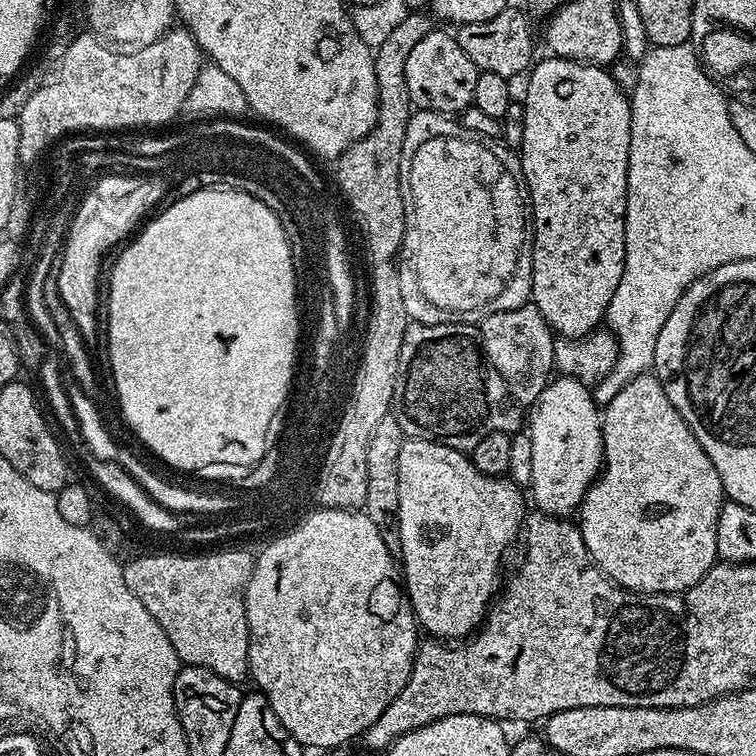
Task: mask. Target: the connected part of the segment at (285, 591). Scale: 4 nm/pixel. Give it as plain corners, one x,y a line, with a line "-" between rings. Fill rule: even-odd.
317,507
315,511
309,511
299,523
289,527
283,534
277,535
277,540
273,544
266,545
261,550
260,556
258,552
252,566
252,576
248,580
248,589
244,591
246,622
250,634
248,671
251,683
256,683
253,685
264,693
274,714
278,714
278,722
282,722
282,726
286,726
288,733
308,750
340,748
343,744
350,743
355,736
356,739
363,737
365,730
371,724
378,722
386,706
390,706
390,702
394,702
394,698
402,694
402,686
406,686
410,678
410,670
418,647
418,639
416,640
418,625
416,615
412,612
412,601
408,599
398,579
397,561
394,559
393,552
386,546
386,542
382,542
382,534
378,526
370,522
370,518
363,510

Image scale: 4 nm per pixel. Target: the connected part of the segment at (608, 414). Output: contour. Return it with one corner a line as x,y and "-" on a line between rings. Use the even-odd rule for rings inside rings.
655,375
634,378
602,412
604,462
602,474
578,509
578,527
592,560
608,579
629,592
679,594
693,588
717,563
716,527
720,507
726,503
724,487
714,462
698,438
674,410

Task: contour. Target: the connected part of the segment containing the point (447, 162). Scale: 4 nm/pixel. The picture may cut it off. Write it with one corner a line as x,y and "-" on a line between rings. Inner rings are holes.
432,140
432,144
420,148
420,156
416,156
416,164
412,164
412,196
416,196
416,204
410,210
410,228
416,231
416,256
404,254
404,266
397,266
402,275
401,293
412,292
412,300
402,296
407,316
416,323
420,319
416,308
464,316
460,310
476,308
500,290
514,260
525,251
526,204
522,192
512,187
512,181
504,176
504,168
500,168
484,148
460,144
460,140

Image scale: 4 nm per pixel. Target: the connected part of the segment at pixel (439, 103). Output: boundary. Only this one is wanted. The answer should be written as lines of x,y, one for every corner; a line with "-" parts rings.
434,30
426,34
426,38
410,50
410,58
406,58
406,90
410,90
410,98
417,109
460,114
465,108
473,107
477,71
451,31

